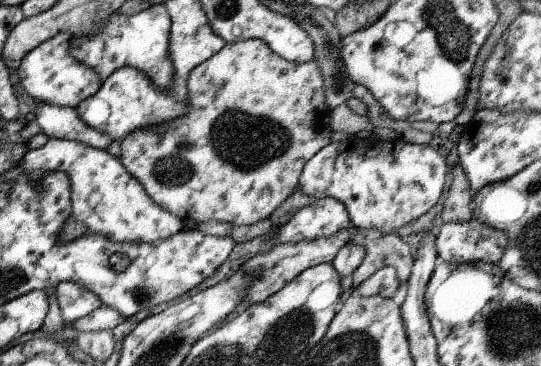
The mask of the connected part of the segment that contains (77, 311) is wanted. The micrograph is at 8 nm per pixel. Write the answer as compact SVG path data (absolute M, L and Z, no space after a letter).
M72 280L63 281L54 288L67 325L88 316L103 304L96 292Z

